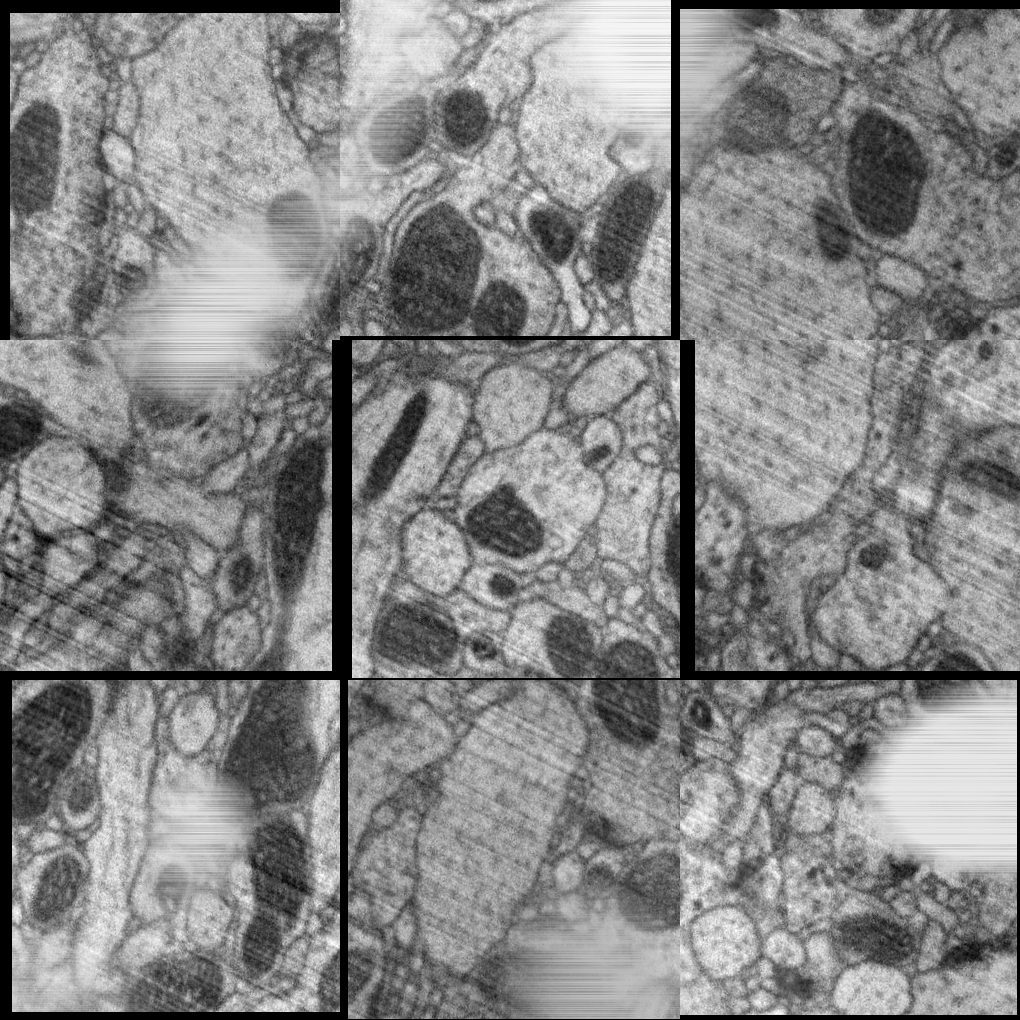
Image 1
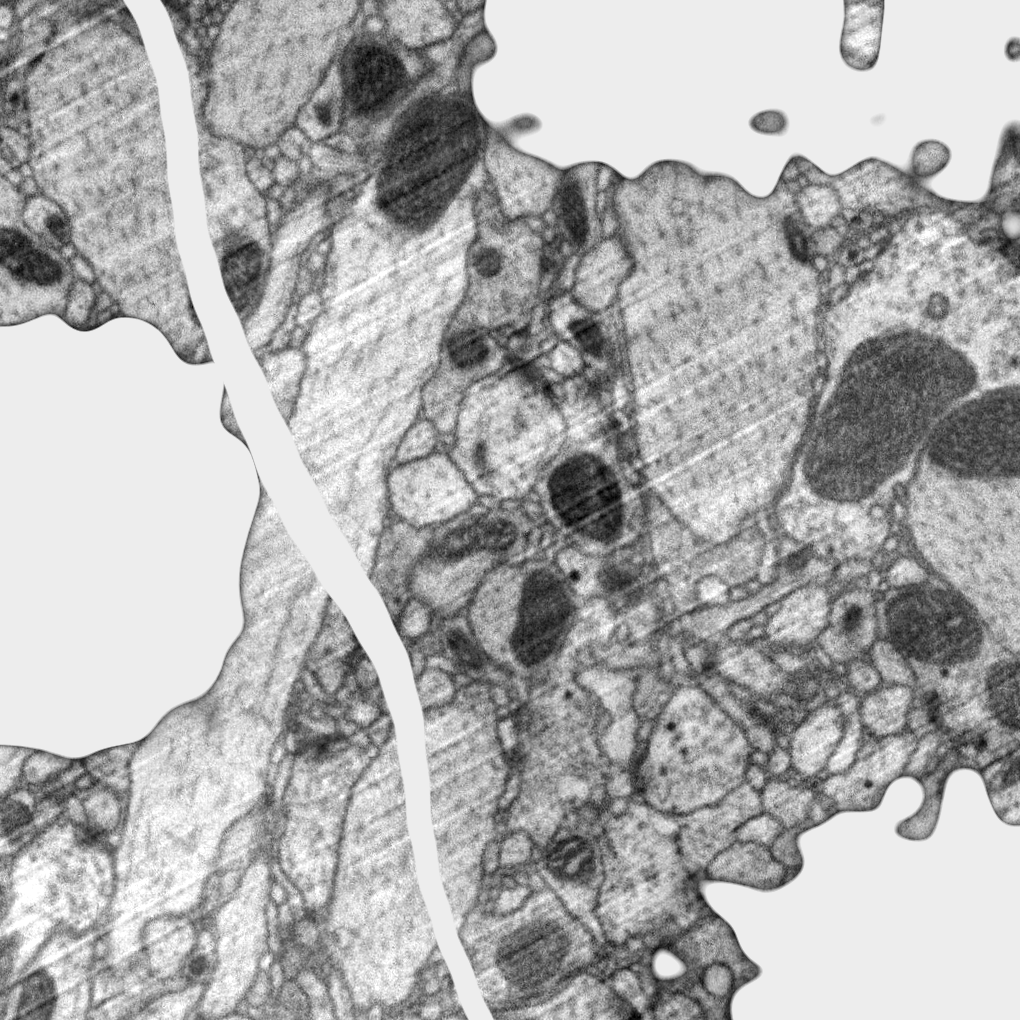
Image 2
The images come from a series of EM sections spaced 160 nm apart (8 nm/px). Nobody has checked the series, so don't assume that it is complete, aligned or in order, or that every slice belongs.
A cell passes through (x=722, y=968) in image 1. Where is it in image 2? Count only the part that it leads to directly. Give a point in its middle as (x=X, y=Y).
(x=745, y=873)

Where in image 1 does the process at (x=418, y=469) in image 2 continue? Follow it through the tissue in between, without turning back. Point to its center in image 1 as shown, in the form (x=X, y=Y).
(x=437, y=554)

